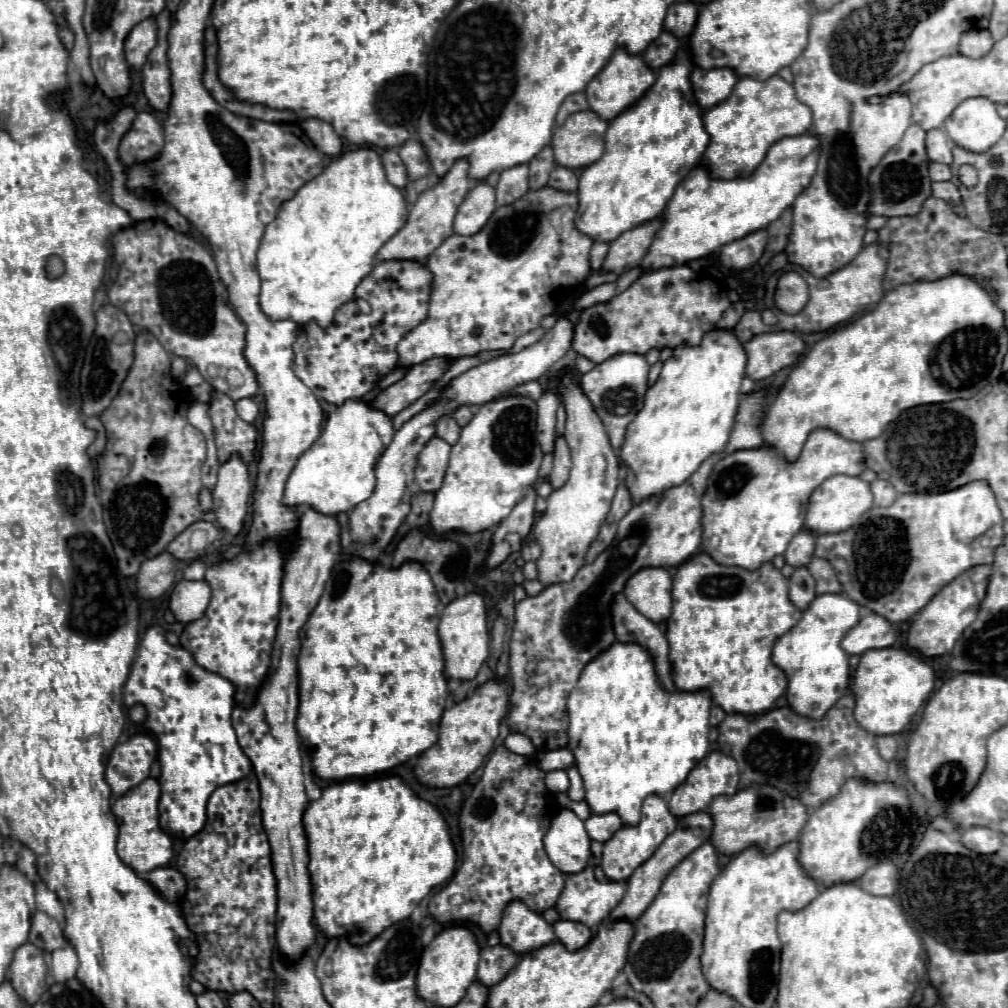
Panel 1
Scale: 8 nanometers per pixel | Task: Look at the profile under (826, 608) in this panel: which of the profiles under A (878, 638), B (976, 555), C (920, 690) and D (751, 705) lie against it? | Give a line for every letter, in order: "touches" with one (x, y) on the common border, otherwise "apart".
A: touches (846, 633)
B: touches (853, 600)
C: touches (850, 681)
D: touches (774, 661)

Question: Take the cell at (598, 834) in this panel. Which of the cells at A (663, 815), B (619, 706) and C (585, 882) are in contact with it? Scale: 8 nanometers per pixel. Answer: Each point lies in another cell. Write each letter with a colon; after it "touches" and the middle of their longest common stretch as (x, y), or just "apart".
A: touches (613, 834)
B: touches (609, 812)
C: apart

